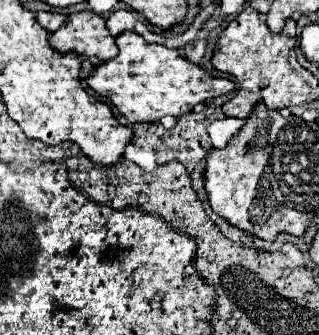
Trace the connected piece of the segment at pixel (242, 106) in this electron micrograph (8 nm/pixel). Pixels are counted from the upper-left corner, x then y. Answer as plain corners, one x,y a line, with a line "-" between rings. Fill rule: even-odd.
255,96
255,98
251,98
249,104
247,104
247,102
237,102
235,98
231,98
229,102
223,104
223,112
225,112
225,116
233,116
233,118
247,118
247,114
251,114
253,108
255,108
259,102
267,104
267,102
265,102
265,96

